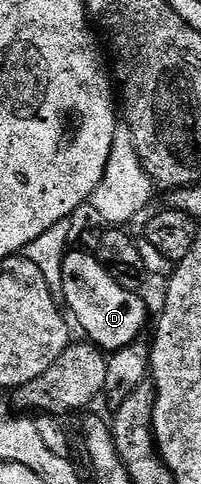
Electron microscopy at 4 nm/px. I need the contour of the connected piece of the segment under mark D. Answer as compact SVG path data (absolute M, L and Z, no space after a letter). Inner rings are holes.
M69 250L61 262L60 275L65 306L70 307L89 342L111 353L141 338L148 317L143 299L117 282L95 254Z

